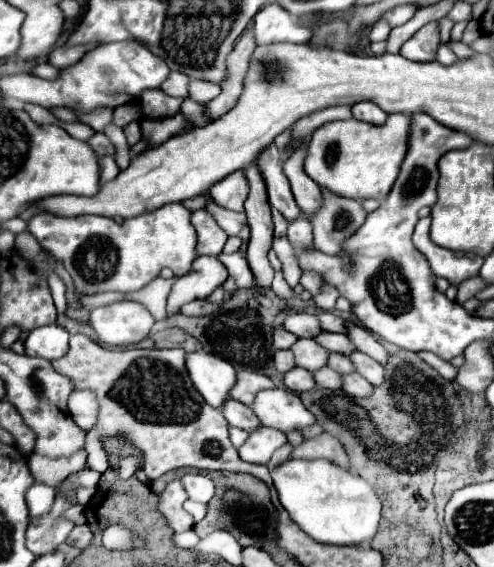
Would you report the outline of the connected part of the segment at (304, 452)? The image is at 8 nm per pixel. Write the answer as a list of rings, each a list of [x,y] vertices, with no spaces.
[[[327,431],[321,433],[319,437],[305,439],[299,447],[293,449],[291,455],[293,457],[309,457],[309,459],[325,457],[325,459],[333,459],[333,463],[341,463],[343,467],[349,467],[349,459],[347,459],[343,445],[339,443],[339,439],[335,439]]]

